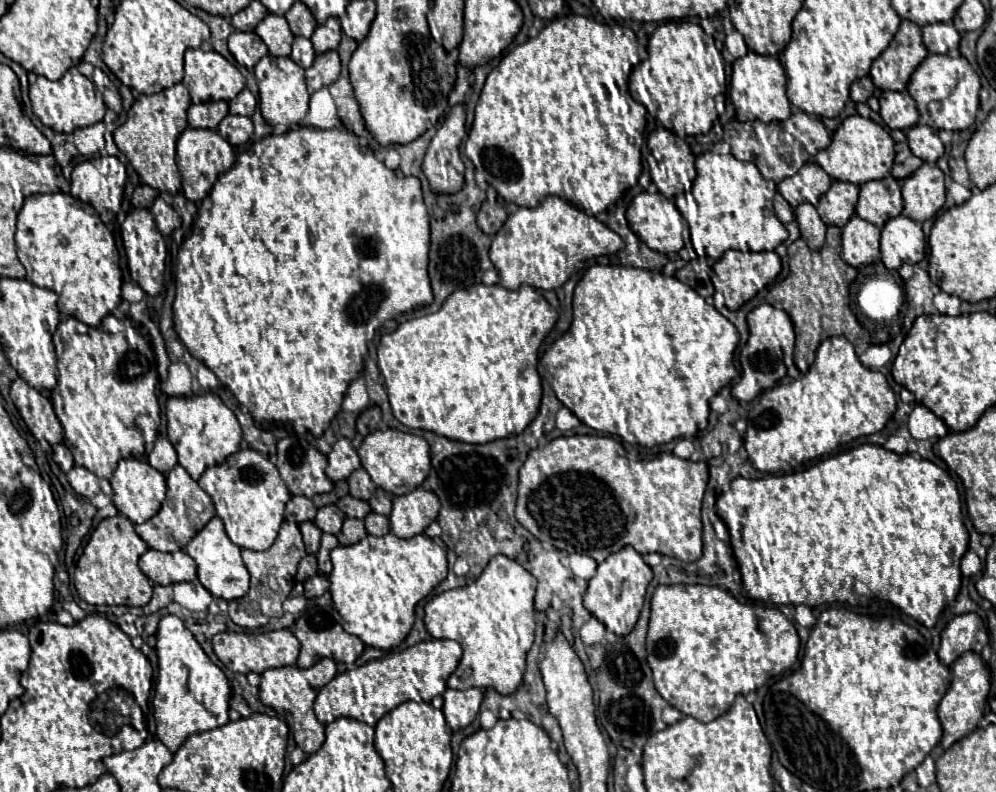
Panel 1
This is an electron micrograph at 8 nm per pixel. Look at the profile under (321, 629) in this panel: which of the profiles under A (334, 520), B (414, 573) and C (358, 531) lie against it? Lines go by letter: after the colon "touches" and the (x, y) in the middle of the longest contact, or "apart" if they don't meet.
A: apart
B: touches (346, 630)
C: apart

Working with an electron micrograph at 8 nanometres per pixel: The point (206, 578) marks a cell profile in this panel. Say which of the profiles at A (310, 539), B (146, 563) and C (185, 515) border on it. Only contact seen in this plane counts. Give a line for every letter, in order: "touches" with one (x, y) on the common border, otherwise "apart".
A: apart
B: touches (194, 561)
C: touches (199, 531)

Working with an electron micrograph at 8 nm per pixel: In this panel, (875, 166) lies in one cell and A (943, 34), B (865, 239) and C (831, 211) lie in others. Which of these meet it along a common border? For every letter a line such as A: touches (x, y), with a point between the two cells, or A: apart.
A: apart
B: apart
C: touches (846, 180)

